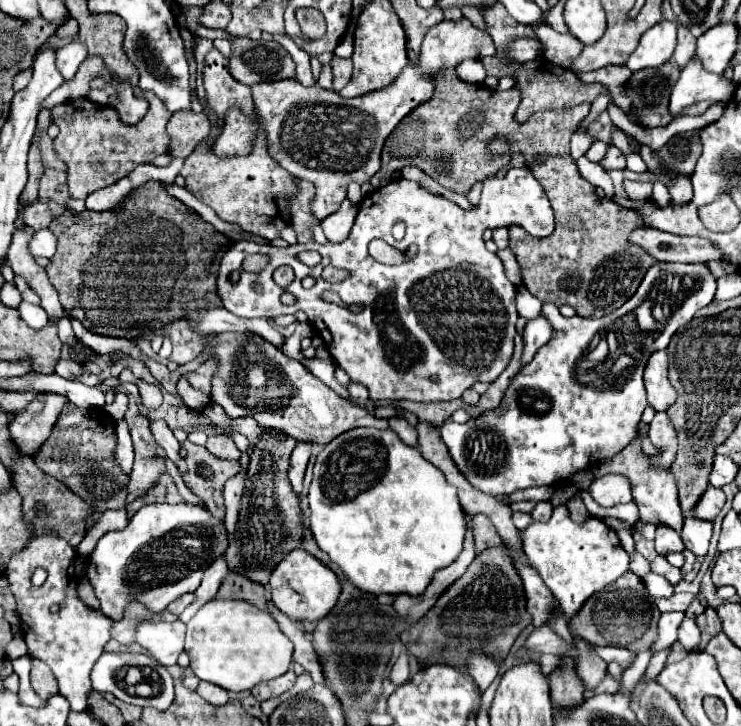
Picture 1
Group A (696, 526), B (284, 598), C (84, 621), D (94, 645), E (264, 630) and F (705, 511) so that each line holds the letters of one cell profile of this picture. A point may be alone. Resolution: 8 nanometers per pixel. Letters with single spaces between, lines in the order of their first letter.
A
B
C D
E
F

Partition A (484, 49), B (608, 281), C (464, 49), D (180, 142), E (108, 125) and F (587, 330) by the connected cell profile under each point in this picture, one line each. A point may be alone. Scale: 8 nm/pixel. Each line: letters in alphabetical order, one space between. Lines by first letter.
A C
B
D
E
F

